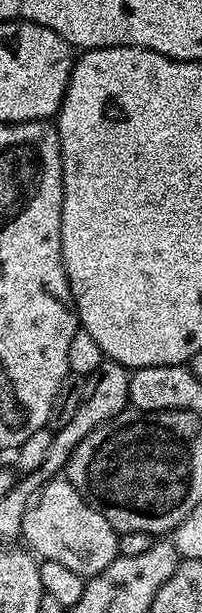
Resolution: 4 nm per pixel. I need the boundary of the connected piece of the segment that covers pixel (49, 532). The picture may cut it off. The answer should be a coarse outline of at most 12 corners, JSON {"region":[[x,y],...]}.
{"region":[[64,477],[29,502],[22,539],[85,577],[120,554],[118,532]]}

